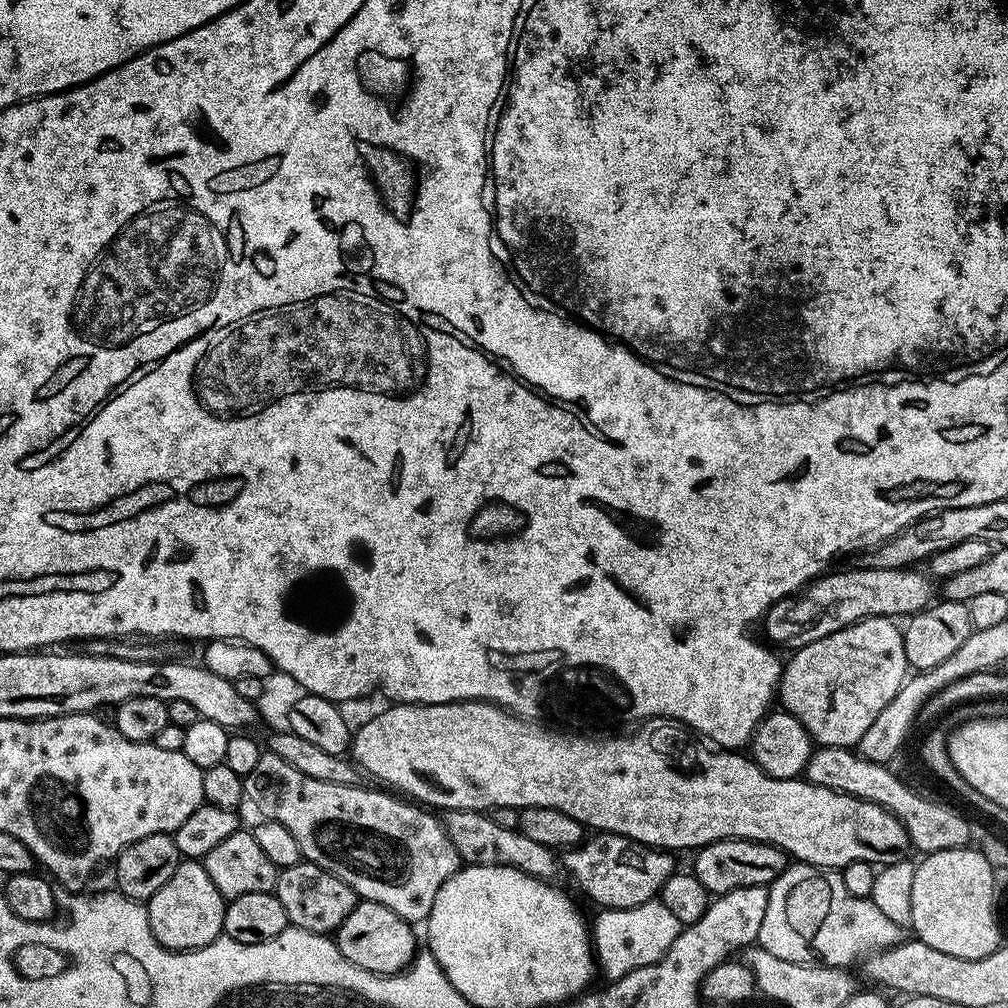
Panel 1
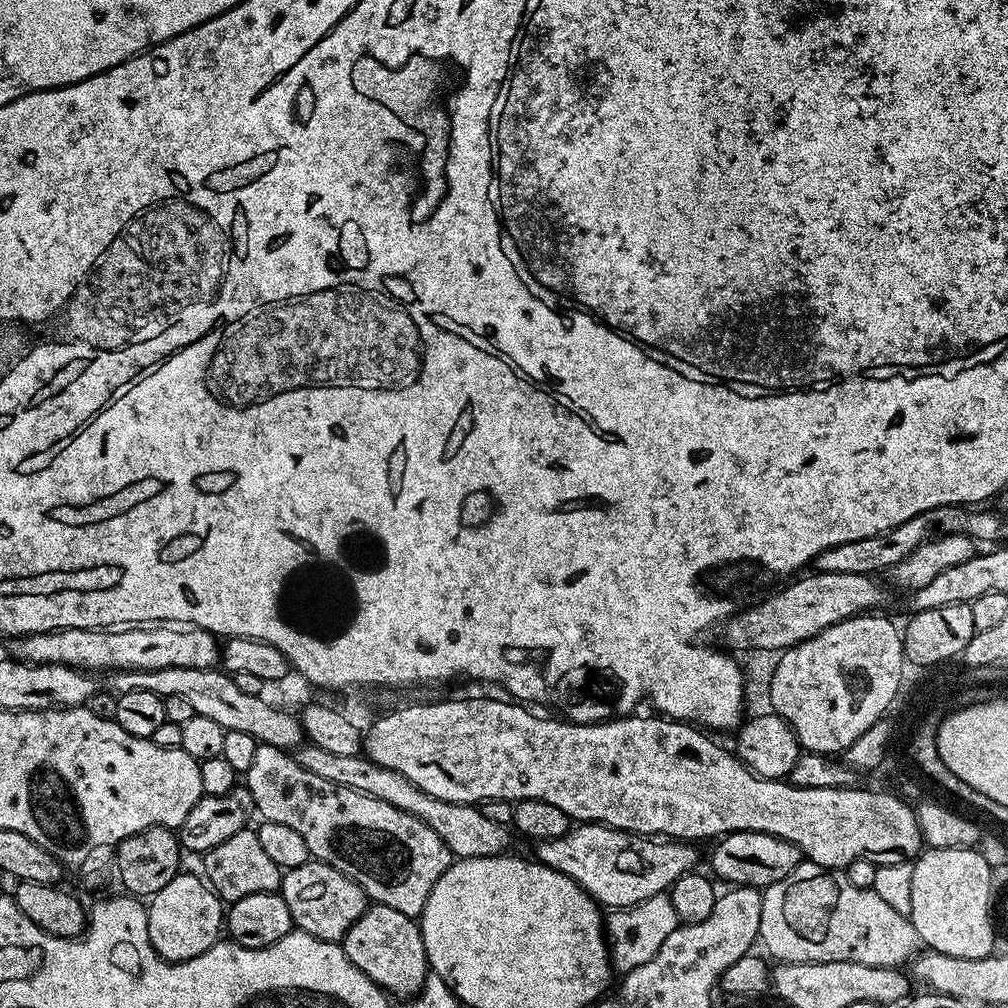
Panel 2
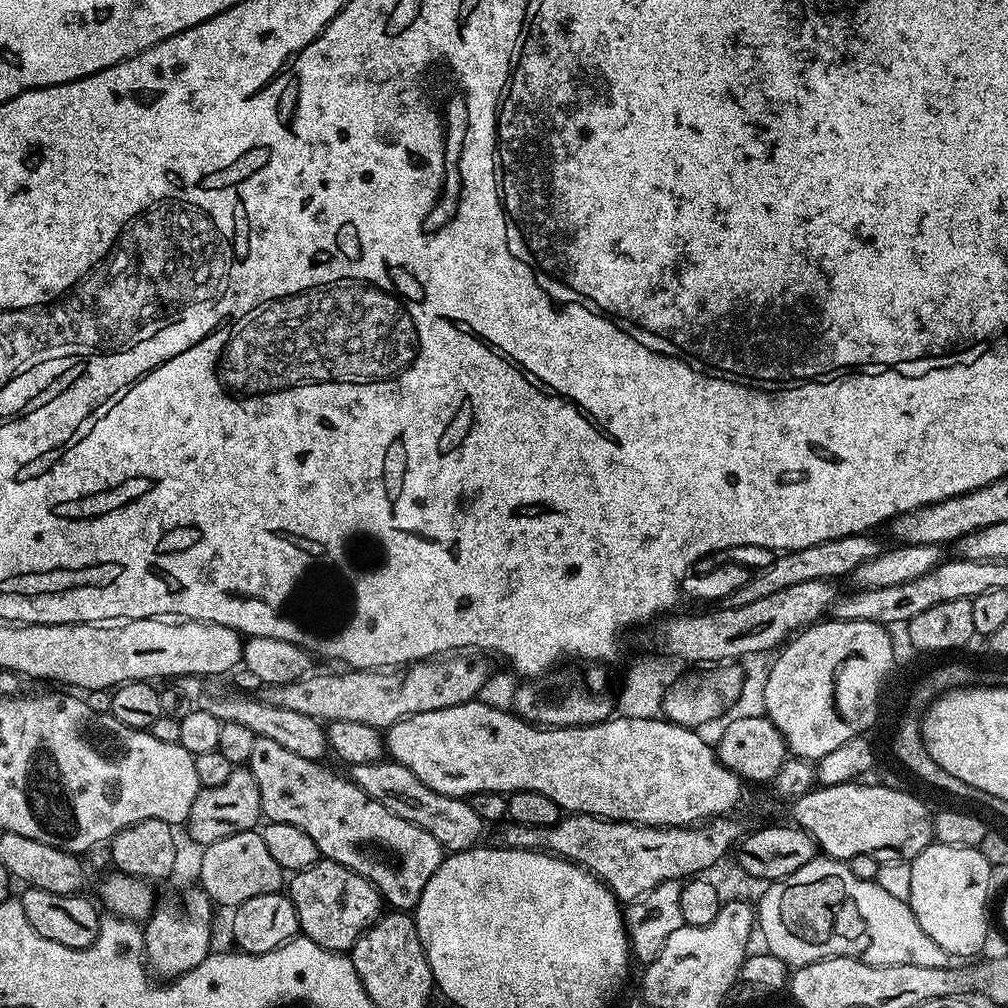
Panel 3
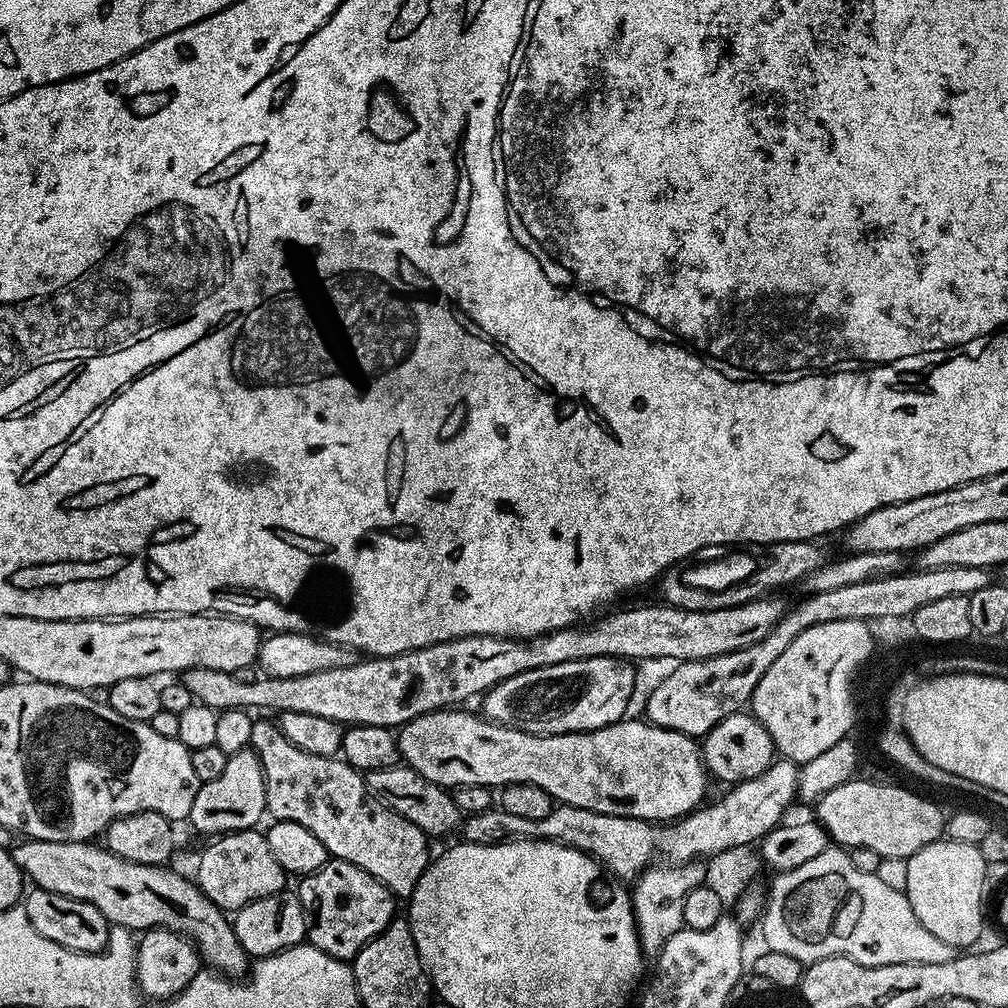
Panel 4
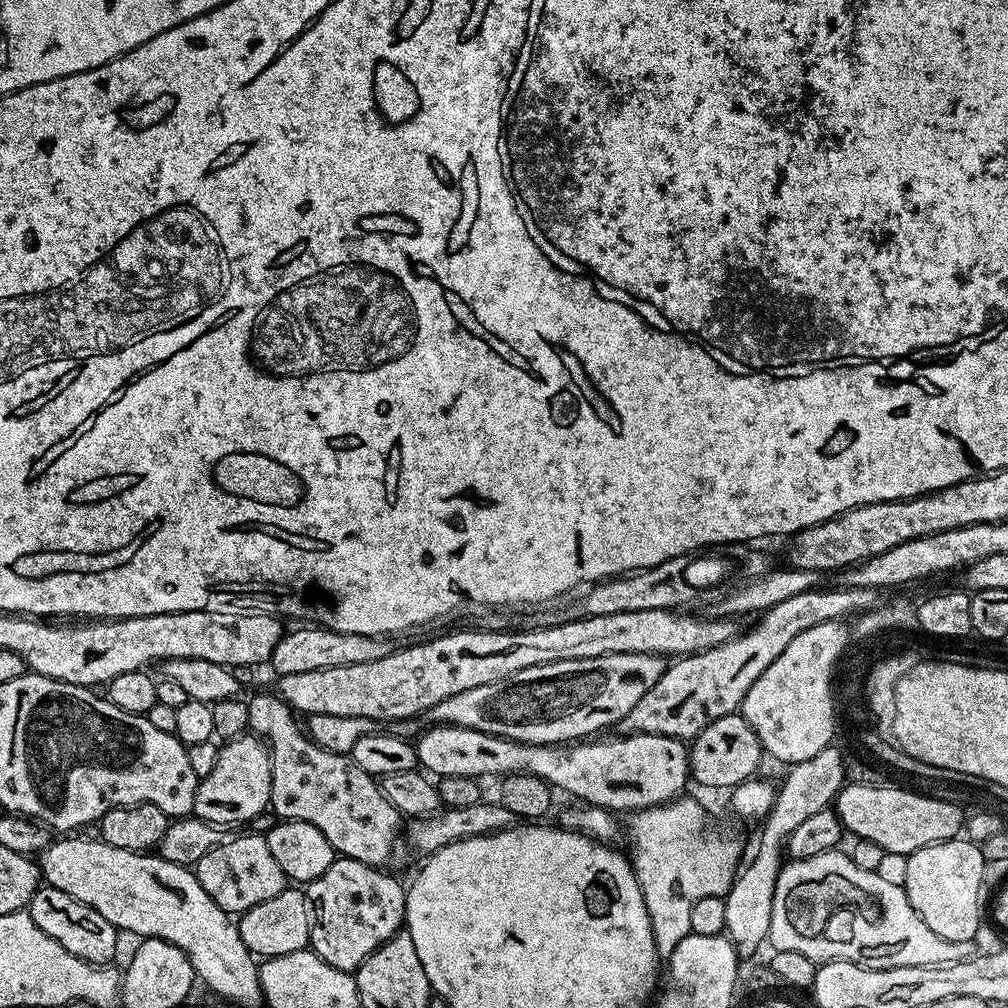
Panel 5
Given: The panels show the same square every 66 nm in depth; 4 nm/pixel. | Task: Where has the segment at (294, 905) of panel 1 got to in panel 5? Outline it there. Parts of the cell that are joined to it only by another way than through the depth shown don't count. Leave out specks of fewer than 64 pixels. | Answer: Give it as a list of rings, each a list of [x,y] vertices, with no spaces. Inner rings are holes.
[[[340,856],[337,858],[335,862],[330,866],[330,870],[326,870],[326,874],[322,874],[318,878],[314,878],[312,881],[310,881],[306,887],[304,888],[304,897],[308,899],[308,909],[310,910],[310,948],[311,951],[314,951],[318,954],[318,958],[322,958],[322,962],[326,962],[330,966],[334,966],[338,970],[342,970],[343,972],[351,972],[355,973],[355,970],[358,966],[362,966],[362,962],[366,962],[366,958],[370,958],[370,954],[374,954],[374,950],[378,950],[378,946],[382,946],[386,943],[386,941],[391,937],[395,936],[397,932],[401,931],[405,927],[404,923],[404,907],[406,906],[406,888],[405,885],[402,883],[399,884],[398,881],[395,880],[394,877],[391,876],[390,873],[384,872],[388,870],[381,870],[377,865],[375,864],[367,864],[366,862],[358,862],[354,858],[350,858],[349,856]]]

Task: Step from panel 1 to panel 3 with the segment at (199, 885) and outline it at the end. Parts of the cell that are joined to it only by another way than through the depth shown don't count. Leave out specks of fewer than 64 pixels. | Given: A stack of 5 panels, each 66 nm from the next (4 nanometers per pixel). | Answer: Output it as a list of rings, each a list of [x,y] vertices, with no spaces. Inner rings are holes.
[[[193,886],[185,890],[181,896],[172,896],[155,905],[152,915],[143,925],[144,951],[146,964],[157,977],[171,982],[177,976],[185,976],[194,966],[202,966],[202,962],[213,951],[212,945],[212,899],[203,888]]]

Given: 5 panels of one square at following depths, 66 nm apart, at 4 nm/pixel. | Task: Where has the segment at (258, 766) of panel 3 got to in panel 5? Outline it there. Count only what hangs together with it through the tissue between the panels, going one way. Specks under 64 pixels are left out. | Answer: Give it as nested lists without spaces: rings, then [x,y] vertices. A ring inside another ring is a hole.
[[[276,698],[273,704],[249,703],[248,726],[255,735],[268,745],[268,753],[272,759],[270,778],[270,808],[280,820],[297,820],[310,822],[310,826],[318,826],[322,834],[326,834],[326,842],[334,846],[340,856],[349,856],[358,862],[384,866],[396,852],[396,843],[402,840],[402,817],[400,812],[390,806],[390,802],[382,794],[377,777],[366,774],[362,766],[352,761],[351,755],[330,754],[330,750],[322,750],[322,746],[313,744],[306,735],[305,729],[296,719],[297,713],[286,701]]]

